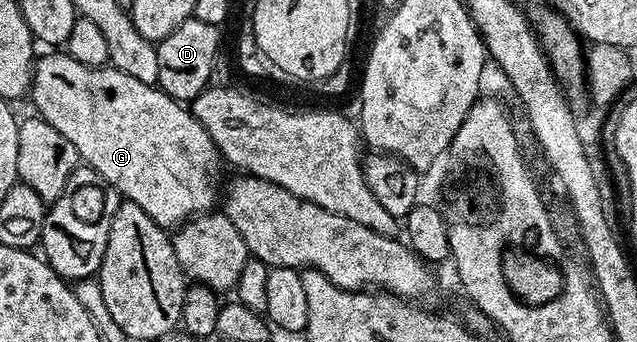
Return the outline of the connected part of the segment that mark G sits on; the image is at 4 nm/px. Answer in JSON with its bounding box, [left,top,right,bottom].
[30,53,222,229]

